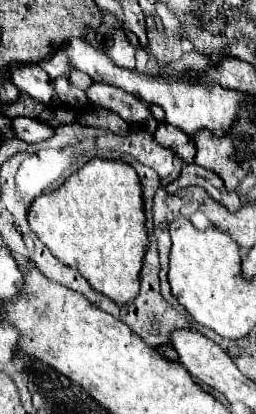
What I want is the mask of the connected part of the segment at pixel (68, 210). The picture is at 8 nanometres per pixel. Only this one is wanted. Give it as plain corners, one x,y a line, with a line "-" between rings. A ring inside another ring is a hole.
90,159
58,189
34,199
28,223
52,255
64,265
78,269
96,291
120,305
130,303
138,295
148,231
142,185
128,163
120,159

